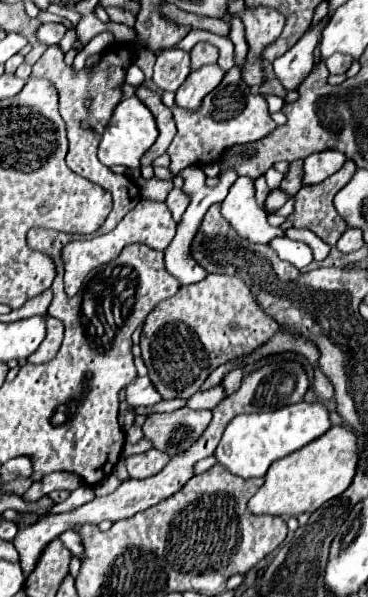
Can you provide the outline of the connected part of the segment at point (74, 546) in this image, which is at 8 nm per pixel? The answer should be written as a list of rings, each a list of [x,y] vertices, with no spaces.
[[[73,530],[64,532],[59,536],[59,539],[71,551],[73,555],[78,557],[82,562],[85,558],[84,547],[81,538]]]

